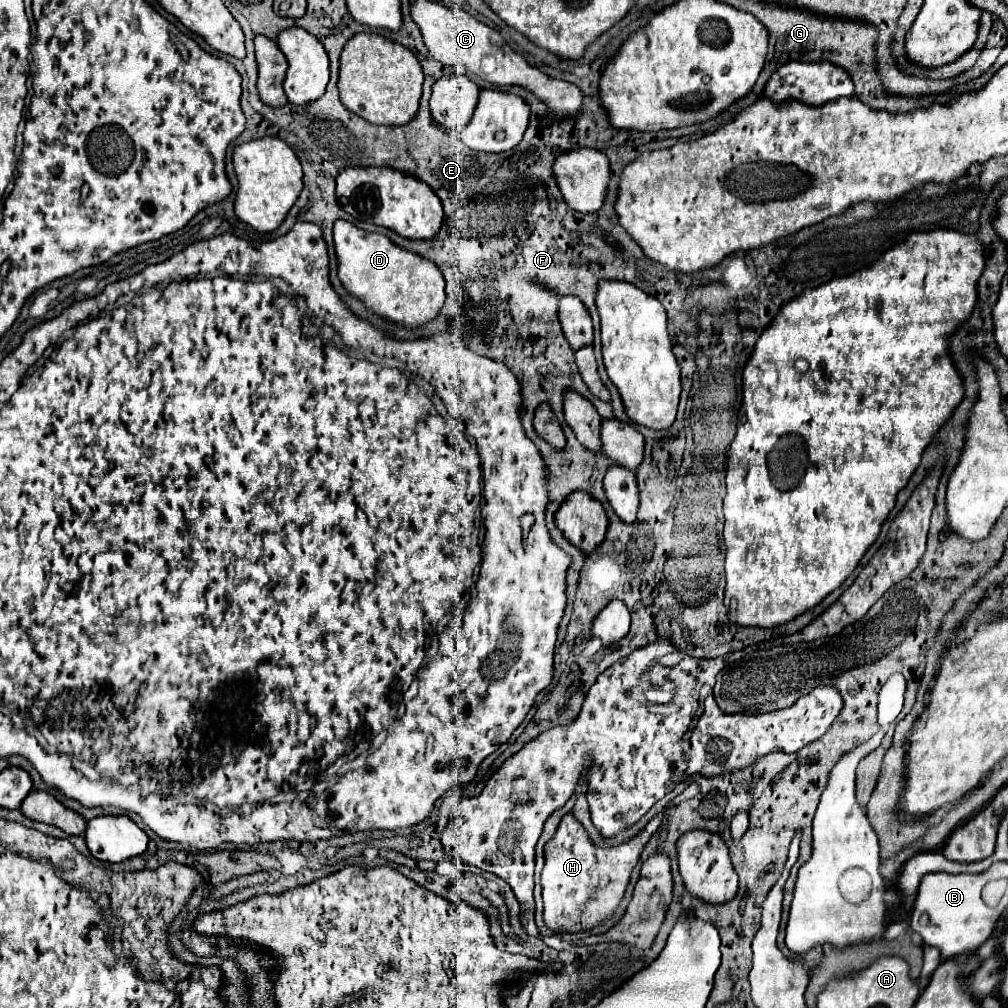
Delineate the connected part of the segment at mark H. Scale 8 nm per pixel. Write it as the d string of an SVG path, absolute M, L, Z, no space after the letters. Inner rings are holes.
M664 812L656 814L646 828L632 840L618 846L596 846L584 826L570 814L566 814L554 834L544 846L546 864L542 870L542 896L544 896L544 922L554 932L582 932L604 922L620 904L626 886L630 882L632 868L640 860L640 854L658 830Z

